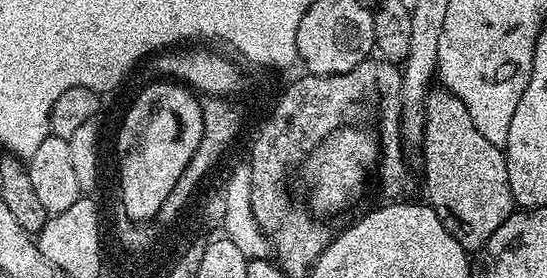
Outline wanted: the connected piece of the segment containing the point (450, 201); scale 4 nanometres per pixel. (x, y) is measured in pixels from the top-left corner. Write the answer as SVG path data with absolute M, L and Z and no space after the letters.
M445 88L431 89L426 96L426 123L424 124L424 132L422 133L422 141L420 149L422 149L422 166L426 169L426 195L425 201L436 212L436 216L440 216L440 224L444 224L444 228L448 228L448 232L452 232L452 236L456 236L456 240L468 252L477 252L481 250L482 245L490 239L492 232L496 232L496 228L500 228L500 224L504 224L504 220L508 220L508 216L513 214L516 209L516 203L512 196L512 188L508 180L508 168L506 167L506 155L503 147L492 144L492 140L488 140L476 129L476 124L472 124L472 116L468 116L468 108L464 108L464 104L457 96Z

